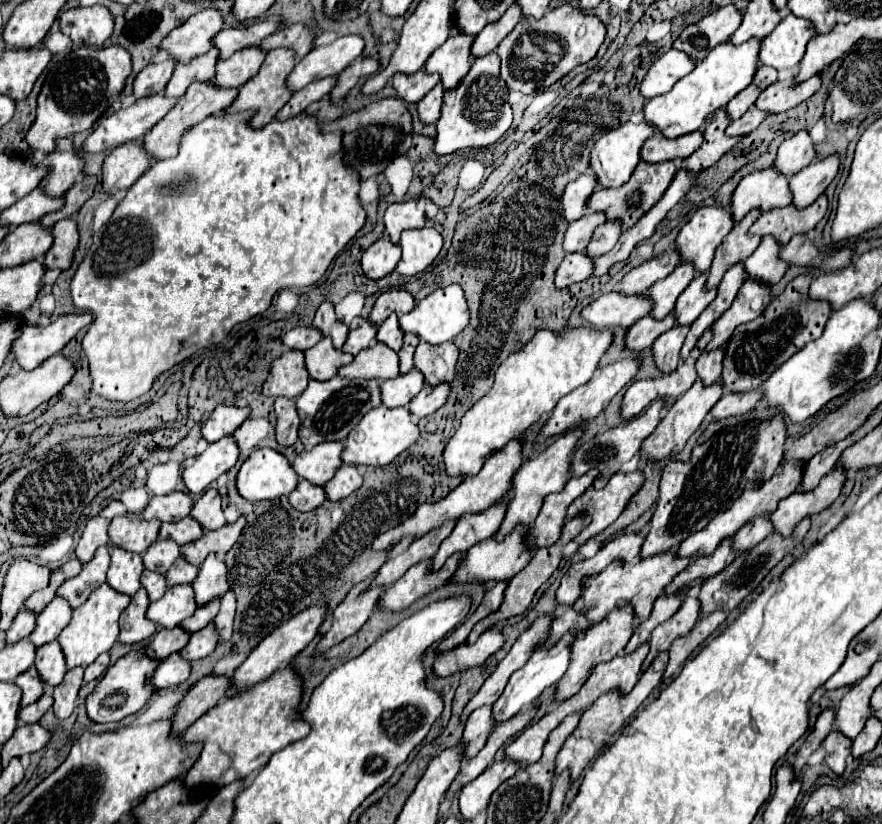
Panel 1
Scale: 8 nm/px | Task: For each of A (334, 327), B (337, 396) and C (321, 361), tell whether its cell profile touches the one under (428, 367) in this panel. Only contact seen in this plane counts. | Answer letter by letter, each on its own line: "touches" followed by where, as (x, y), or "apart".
A: apart
B: apart
C: apart

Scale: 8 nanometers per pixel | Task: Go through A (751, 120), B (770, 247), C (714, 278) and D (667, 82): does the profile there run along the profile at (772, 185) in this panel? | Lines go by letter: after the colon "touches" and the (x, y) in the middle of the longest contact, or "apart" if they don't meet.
A: apart
B: apart
C: touches (747, 213)
D: apart

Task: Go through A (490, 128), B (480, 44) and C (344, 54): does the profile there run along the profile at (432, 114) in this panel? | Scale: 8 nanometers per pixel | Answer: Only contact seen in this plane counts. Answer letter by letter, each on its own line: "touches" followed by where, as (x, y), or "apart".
A: touches (440, 108)
B: apart
C: apart

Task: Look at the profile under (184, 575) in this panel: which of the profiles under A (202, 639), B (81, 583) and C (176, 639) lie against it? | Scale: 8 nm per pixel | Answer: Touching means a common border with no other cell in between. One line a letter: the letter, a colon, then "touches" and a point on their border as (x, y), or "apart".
A: apart
B: apart
C: apart

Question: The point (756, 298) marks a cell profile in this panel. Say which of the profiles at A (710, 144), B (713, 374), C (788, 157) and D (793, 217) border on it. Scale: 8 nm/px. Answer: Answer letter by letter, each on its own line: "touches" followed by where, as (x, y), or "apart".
A: apart
B: touches (713, 349)
C: apart
D: apart

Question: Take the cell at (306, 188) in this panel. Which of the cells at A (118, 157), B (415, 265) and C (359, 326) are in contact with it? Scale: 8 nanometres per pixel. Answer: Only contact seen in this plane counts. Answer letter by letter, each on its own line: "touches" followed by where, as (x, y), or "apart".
A: touches (140, 176)
B: apart
C: apart

